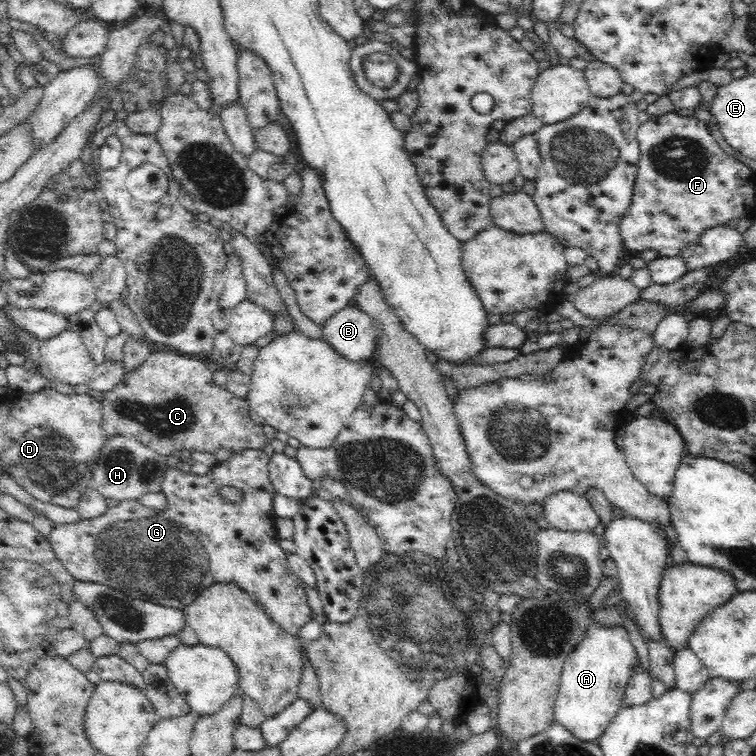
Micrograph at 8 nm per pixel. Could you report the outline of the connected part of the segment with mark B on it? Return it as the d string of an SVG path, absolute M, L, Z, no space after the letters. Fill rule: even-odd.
M346 307L331 316L326 324L323 324L321 339L336 351L352 362L375 361L378 332L370 315L358 307Z

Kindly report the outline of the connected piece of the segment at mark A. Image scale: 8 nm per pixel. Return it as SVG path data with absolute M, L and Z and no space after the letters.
M596 621L588 624L584 638L568 655L561 671L554 707L556 722L576 738L595 742L622 708L627 684L639 664L636 649L630 642L625 625L606 626Z

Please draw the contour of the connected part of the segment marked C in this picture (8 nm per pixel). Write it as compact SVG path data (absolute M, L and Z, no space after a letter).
M168 350L150 352L140 366L125 372L112 390L102 394L99 402L102 409L101 428L105 437L110 439L117 435L128 435L164 458L183 450L215 454L218 449L223 448L232 455L242 450L262 451L269 440L263 434L263 428L250 419L247 400L232 395L226 386L219 386L212 375L213 372L199 359Z

